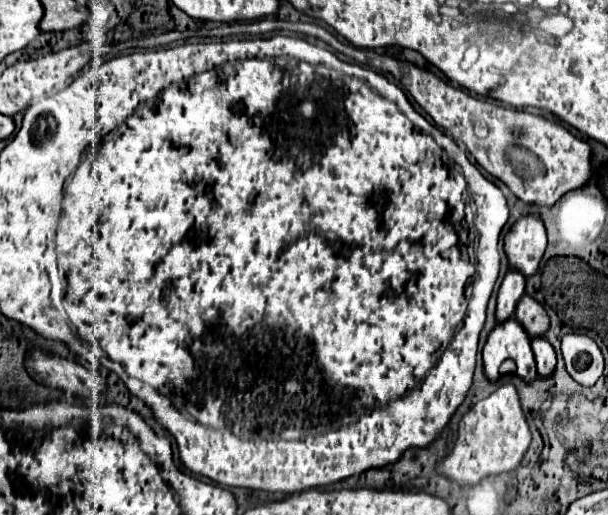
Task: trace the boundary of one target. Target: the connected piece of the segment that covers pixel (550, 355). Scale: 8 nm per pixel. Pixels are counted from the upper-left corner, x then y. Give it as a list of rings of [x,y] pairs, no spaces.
[[[532,340],[532,352],[534,352],[534,360],[538,366],[538,376],[540,378],[548,378],[552,376],[554,368],[556,368],[556,352],[550,346],[550,342],[544,340]]]

